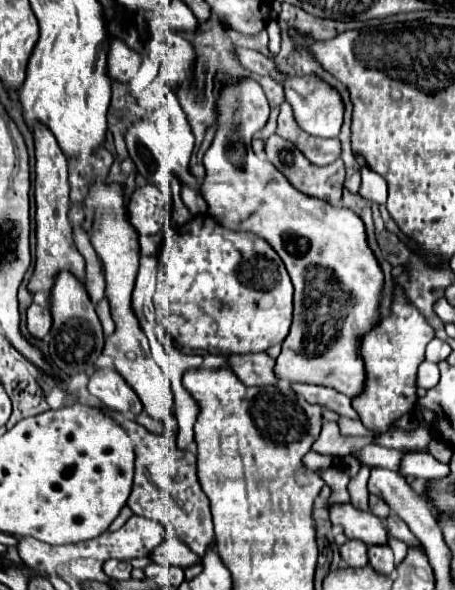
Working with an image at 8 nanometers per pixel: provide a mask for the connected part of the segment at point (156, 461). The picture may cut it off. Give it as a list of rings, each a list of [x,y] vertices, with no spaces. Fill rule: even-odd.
[[[100,407],[104,413],[112,415],[132,437],[134,443],[135,472],[134,489],[128,497],[128,507],[134,515],[154,519],[166,527],[166,531],[172,529],[176,537],[188,545],[200,559],[204,559],[206,551],[216,547],[214,541],[214,527],[212,527],[212,515],[210,515],[210,503],[204,491],[200,489],[198,477],[196,477],[196,455],[192,451],[184,451],[176,447],[176,435],[172,433],[150,433],[142,425],[138,425],[134,419],[124,417],[118,411],[110,411],[106,407]]]

